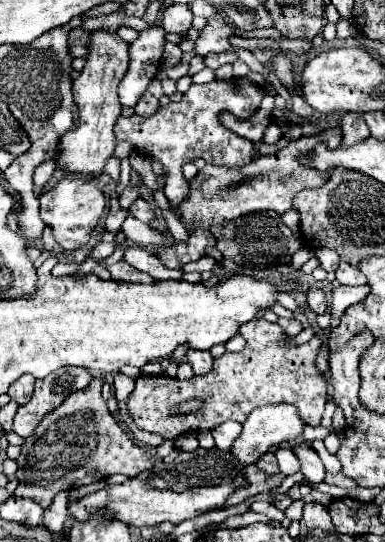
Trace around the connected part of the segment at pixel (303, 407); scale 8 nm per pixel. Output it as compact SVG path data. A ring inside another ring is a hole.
M263 318L241 326L241 334L245 336L247 346L237 354L225 352L221 358L215 358L213 366L217 366L217 372L213 370L205 376L193 376L185 382L167 376L139 376L135 380L135 390L127 398L127 408L137 428L161 434L163 438L173 438L183 432L213 430L225 420L237 420L243 424L251 410L281 402L297 406L305 424L317 426L327 402L327 380L315 368L317 334L307 344L285 348L279 344L283 330ZM187 400L201 400L201 410L173 416L171 410Z

